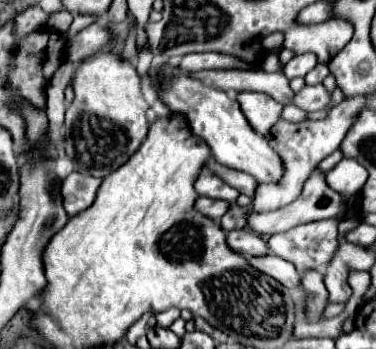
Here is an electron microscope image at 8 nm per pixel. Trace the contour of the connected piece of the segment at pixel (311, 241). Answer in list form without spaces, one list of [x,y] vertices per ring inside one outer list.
[[[341,218],[307,223],[287,233],[271,235],[267,241],[269,251],[291,261],[299,273],[323,269],[335,255],[335,249],[339,249],[337,236]]]

